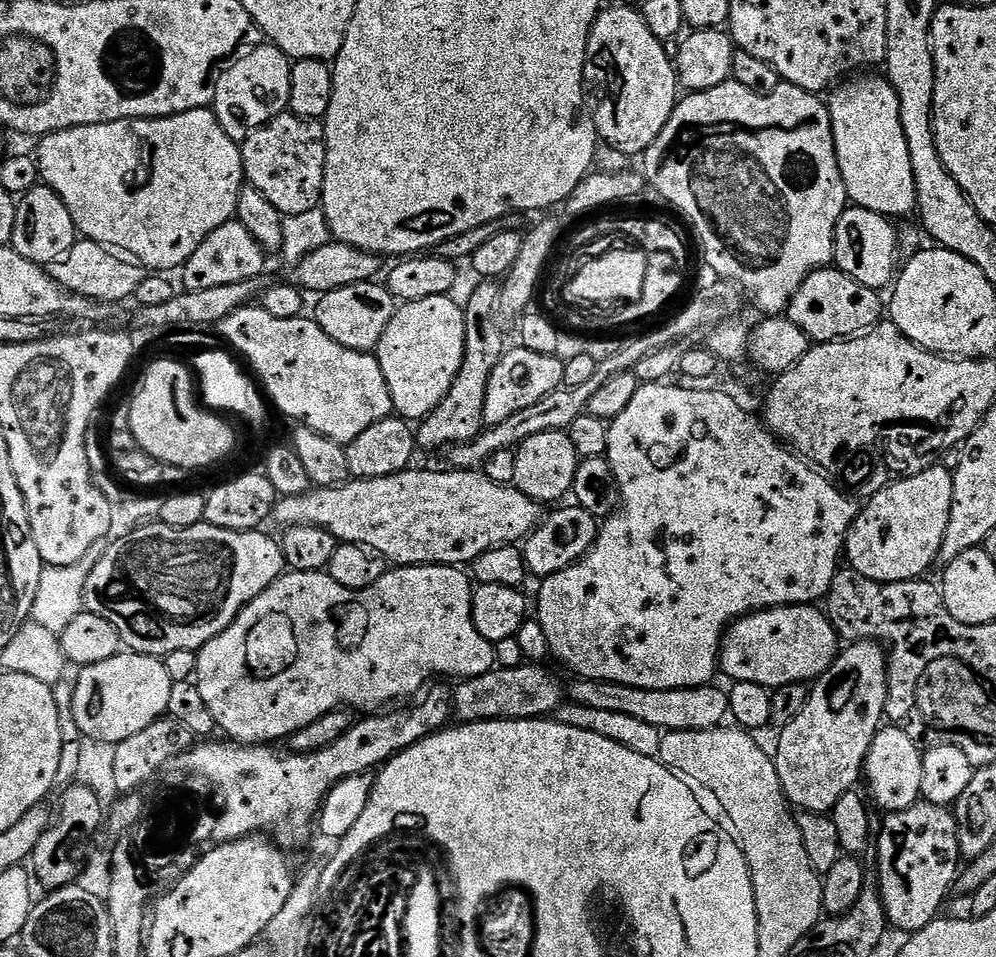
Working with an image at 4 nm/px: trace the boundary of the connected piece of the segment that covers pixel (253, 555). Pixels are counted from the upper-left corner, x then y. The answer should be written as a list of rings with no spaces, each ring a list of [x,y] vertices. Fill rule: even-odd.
[[[153,522],[149,528],[140,528],[136,536],[128,536],[125,540],[116,540],[105,547],[102,558],[94,570],[90,570],[90,578],[86,578],[84,587],[84,606],[90,614],[98,614],[98,618],[106,618],[106,622],[114,625],[118,630],[121,645],[133,652],[140,652],[143,656],[159,656],[161,658],[174,654],[174,650],[190,650],[196,652],[203,648],[206,642],[210,642],[218,634],[222,634],[236,620],[236,615],[251,602],[258,598],[258,594],[265,592],[279,576],[284,575],[286,565],[284,563],[284,550],[279,539],[271,540],[264,530],[255,532],[235,532],[234,530],[222,530],[218,526],[209,524],[195,524],[189,528],[168,528],[159,522]]]

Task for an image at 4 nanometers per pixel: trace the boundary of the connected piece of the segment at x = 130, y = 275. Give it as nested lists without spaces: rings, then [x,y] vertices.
[[[83,238],[77,239],[76,244],[70,246],[60,260],[47,265],[47,269],[48,274],[66,290],[100,300],[109,306],[115,306],[119,300],[131,301],[146,275],[145,269],[131,259],[105,248],[103,244]]]

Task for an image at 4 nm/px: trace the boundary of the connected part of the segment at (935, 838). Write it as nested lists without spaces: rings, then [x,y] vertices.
[[[917,802],[901,812],[889,812],[883,819],[884,825],[879,825],[874,840],[880,901],[884,903],[889,925],[911,934],[941,915],[940,907],[948,891],[953,891],[962,867],[956,817],[951,807]]]

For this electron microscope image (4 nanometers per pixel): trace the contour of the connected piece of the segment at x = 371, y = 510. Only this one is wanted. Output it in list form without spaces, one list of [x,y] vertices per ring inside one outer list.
[[[405,470],[390,478],[373,480],[349,479],[337,488],[313,487],[300,497],[286,497],[277,503],[274,520],[287,530],[299,524],[320,526],[337,542],[370,546],[387,558],[392,566],[413,564],[446,564],[468,566],[486,550],[503,544],[519,545],[528,539],[542,519],[541,505],[526,498],[513,485],[490,482],[483,471],[443,470],[444,472],[412,472]]]

